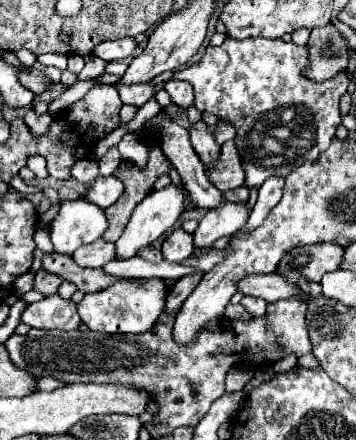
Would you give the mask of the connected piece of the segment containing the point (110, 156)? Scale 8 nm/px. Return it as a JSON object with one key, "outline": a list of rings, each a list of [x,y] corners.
{"outline":[[[114,146],[110,148],[98,162],[100,175],[105,177],[112,175],[119,167],[121,160],[122,158],[118,151],[118,147]]]}

